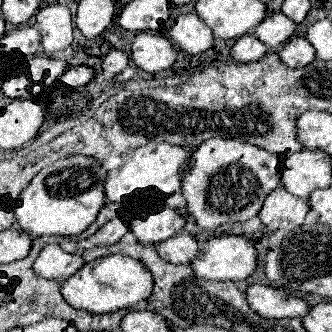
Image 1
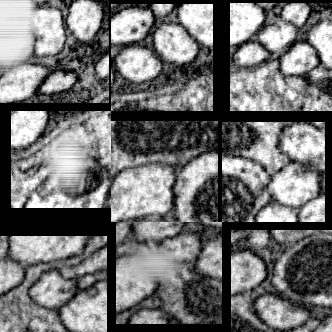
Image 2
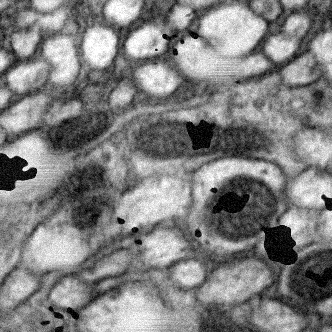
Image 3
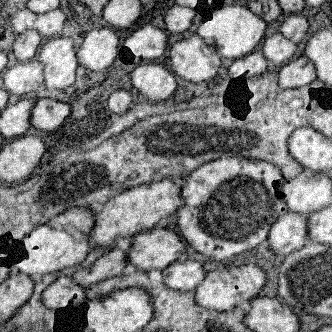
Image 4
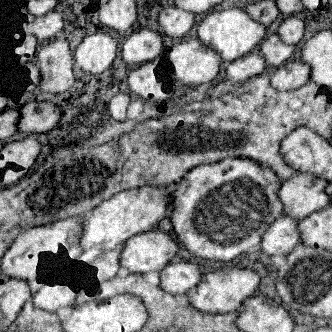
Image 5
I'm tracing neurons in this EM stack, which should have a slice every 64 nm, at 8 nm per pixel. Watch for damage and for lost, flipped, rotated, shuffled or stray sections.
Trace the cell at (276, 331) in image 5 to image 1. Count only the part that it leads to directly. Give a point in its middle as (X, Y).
(267, 302)

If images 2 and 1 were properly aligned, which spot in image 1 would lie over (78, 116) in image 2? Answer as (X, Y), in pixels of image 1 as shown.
(68, 121)

